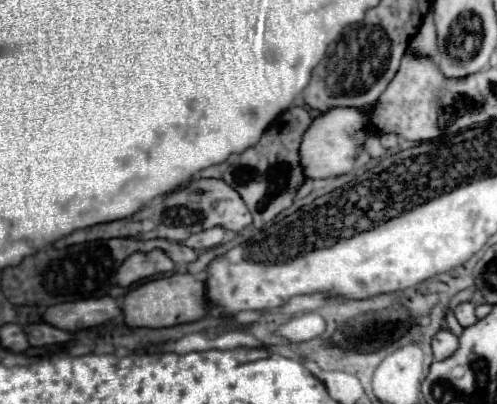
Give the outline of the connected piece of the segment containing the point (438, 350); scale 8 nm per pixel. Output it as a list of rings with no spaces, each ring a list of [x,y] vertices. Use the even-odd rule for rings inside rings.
[[[442,329],[442,331],[438,331],[434,335],[432,351],[434,351],[434,359],[436,361],[448,359],[456,349],[458,349],[458,337],[454,333],[450,333],[448,329]]]

